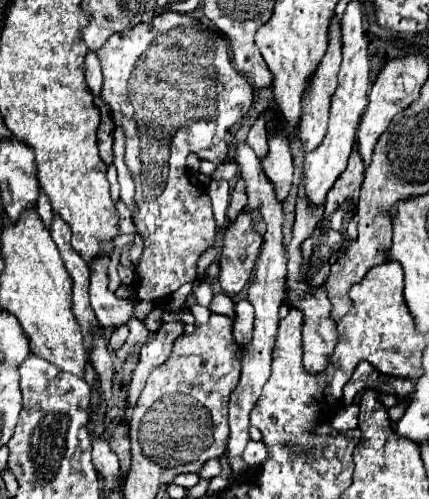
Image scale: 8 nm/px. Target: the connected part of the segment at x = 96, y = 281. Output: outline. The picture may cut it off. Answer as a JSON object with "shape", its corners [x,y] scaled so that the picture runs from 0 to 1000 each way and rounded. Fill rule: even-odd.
{"shape":[[[235,513],[212,533],[212,613],[221,621],[226,641],[254,657],[254,653],[282,653],[301,645],[301,633],[310,625],[305,601],[282,601],[263,585],[249,581],[249,529],[254,517]]]}

